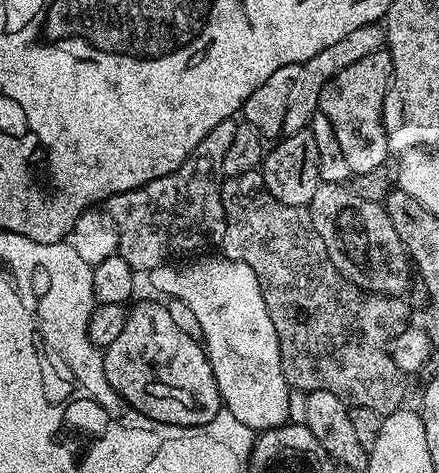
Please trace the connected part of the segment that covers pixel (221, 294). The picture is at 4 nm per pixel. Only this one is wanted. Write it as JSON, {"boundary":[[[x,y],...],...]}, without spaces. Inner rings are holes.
{"boundary":[[[225,255],[204,256],[182,264],[178,263],[180,261],[164,262],[148,271],[146,279],[163,297],[184,301],[200,321],[200,339],[222,394],[223,408],[255,433],[281,427],[289,420],[291,388],[284,377],[276,325],[272,325],[272,317],[268,317],[268,305],[264,305],[259,279],[243,262]]]}

